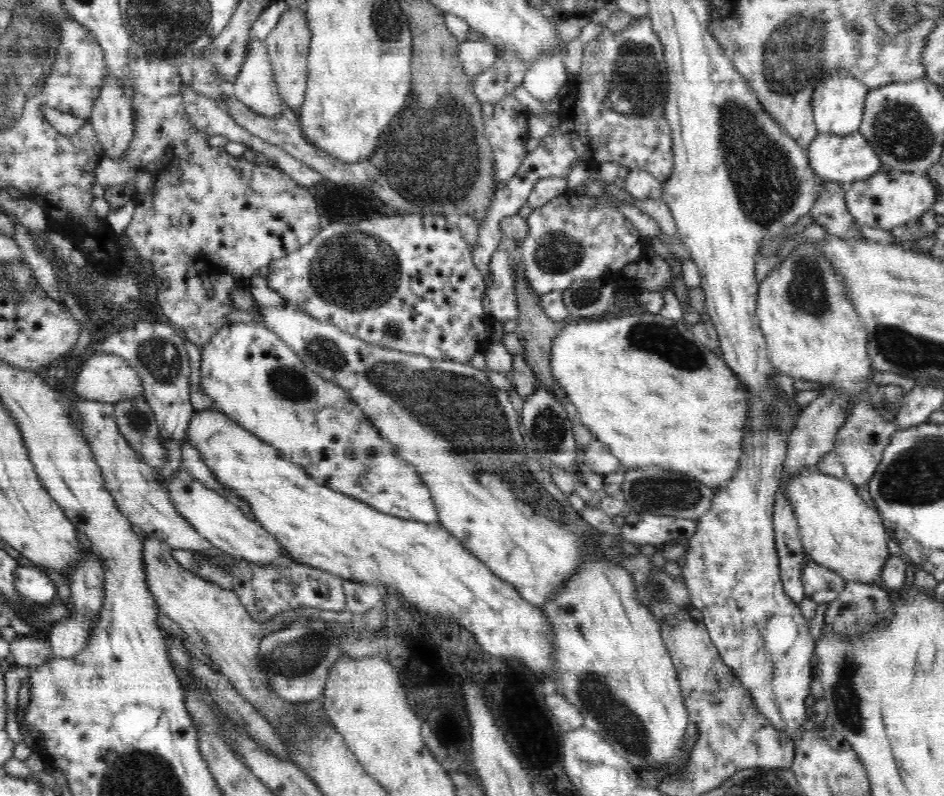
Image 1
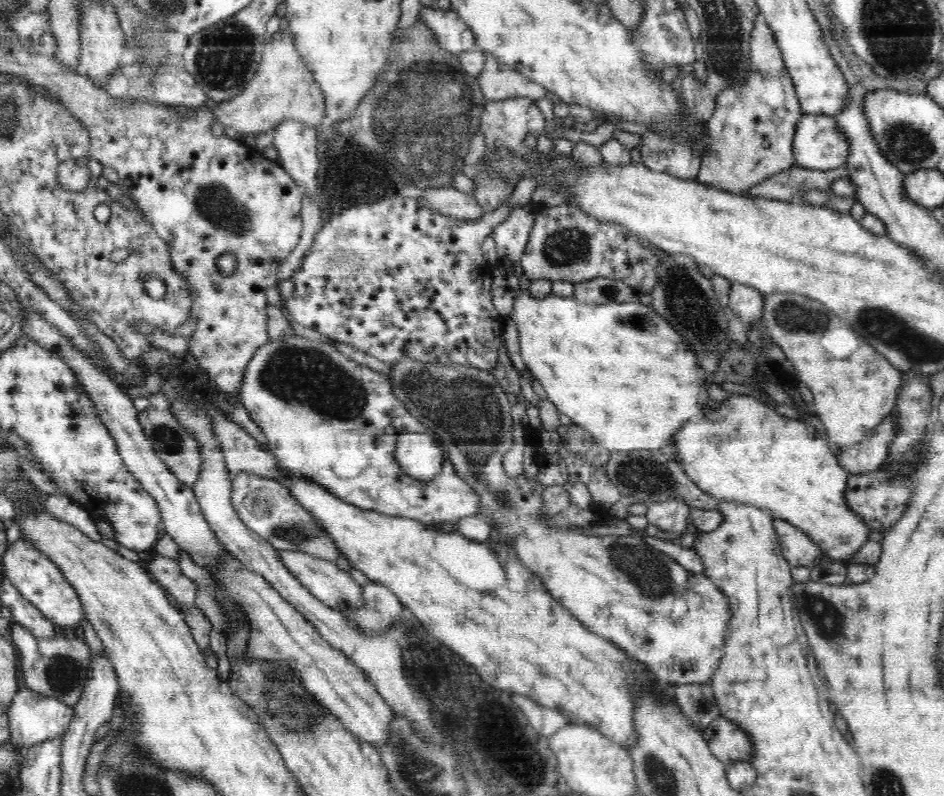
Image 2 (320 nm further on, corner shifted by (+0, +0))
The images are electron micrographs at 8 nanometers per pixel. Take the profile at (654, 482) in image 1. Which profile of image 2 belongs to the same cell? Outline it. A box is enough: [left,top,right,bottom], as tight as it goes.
[606,449,720,510]

